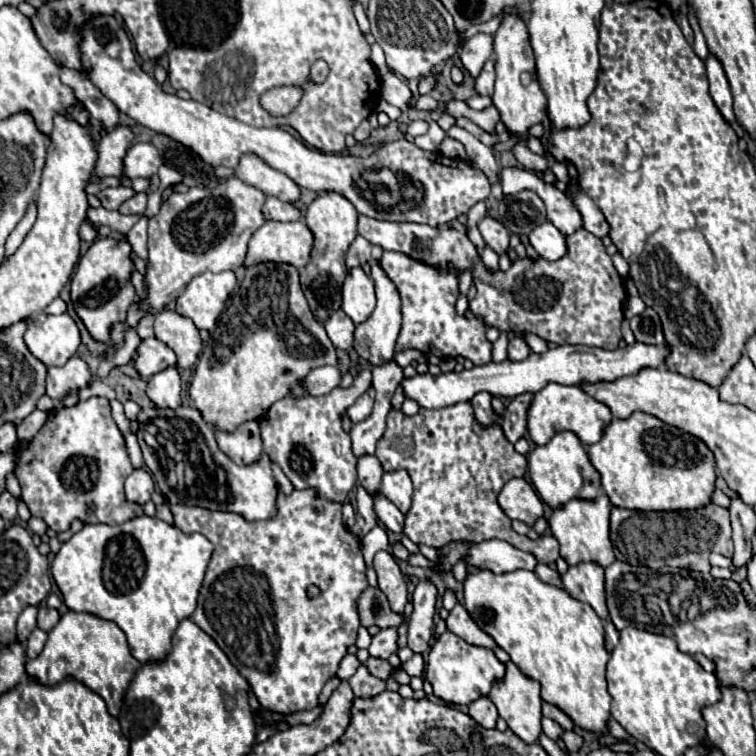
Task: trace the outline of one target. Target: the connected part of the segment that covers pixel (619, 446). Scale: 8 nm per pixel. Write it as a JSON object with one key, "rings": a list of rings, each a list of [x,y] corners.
{"rings":[[[640,411],[628,419],[612,419],[604,437],[586,451],[602,475],[602,489],[616,507],[638,511],[698,509],[710,503],[716,489],[716,461],[704,441]]]}

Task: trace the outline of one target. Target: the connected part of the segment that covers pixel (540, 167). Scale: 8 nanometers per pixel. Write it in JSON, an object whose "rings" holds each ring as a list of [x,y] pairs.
{"rings":[[[518,143],[518,145],[512,149],[512,153],[514,153],[514,157],[516,157],[516,159],[526,167],[526,169],[536,171],[536,173],[542,173],[546,183],[552,183],[552,185],[556,183],[556,177],[554,177],[554,173],[550,171],[548,161],[546,161],[544,157],[532,153],[532,151],[530,151],[526,145],[522,145],[522,143]]]}

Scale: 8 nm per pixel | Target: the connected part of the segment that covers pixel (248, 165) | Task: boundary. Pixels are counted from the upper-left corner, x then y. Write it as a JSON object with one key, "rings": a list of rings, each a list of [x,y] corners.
{"rings":[[[244,155],[240,159],[240,165],[236,167],[236,177],[240,177],[244,183],[264,191],[266,195],[278,197],[286,203],[298,203],[300,199],[300,187],[284,173],[274,171],[268,167],[262,159],[254,155]]]}

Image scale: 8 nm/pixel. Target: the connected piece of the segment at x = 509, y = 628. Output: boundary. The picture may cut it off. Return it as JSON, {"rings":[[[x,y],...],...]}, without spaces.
{"rings":[[[474,571],[464,581],[464,605],[474,621],[510,655],[510,659],[526,673],[528,677],[540,681],[542,699],[550,705],[560,707],[572,721],[584,731],[606,733],[610,715],[612,697],[606,691],[606,661],[610,659],[610,651],[604,647],[604,627],[602,619],[594,613],[594,609],[566,591],[542,583],[534,577],[532,571],[512,571],[512,573],[490,573],[490,571]]]}

